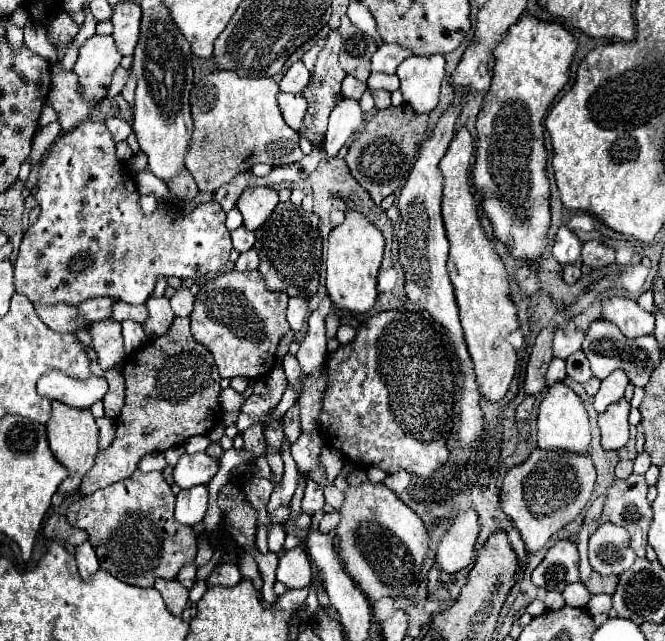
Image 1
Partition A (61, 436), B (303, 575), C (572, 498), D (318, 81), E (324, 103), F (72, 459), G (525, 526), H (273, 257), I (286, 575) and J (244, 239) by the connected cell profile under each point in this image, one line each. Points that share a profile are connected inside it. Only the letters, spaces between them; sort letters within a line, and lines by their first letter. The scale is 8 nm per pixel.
A F
B I
C G
D E
H
J

